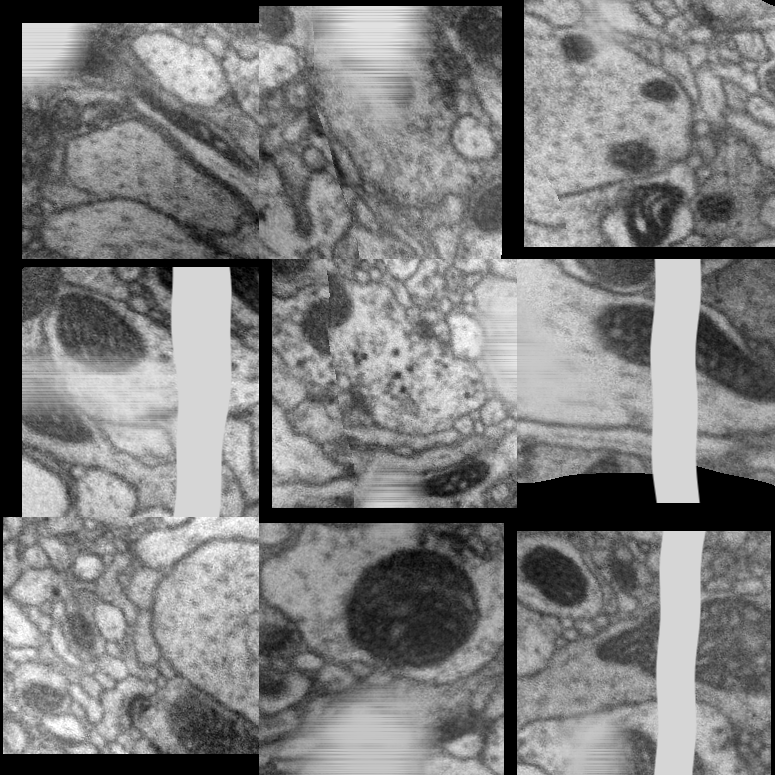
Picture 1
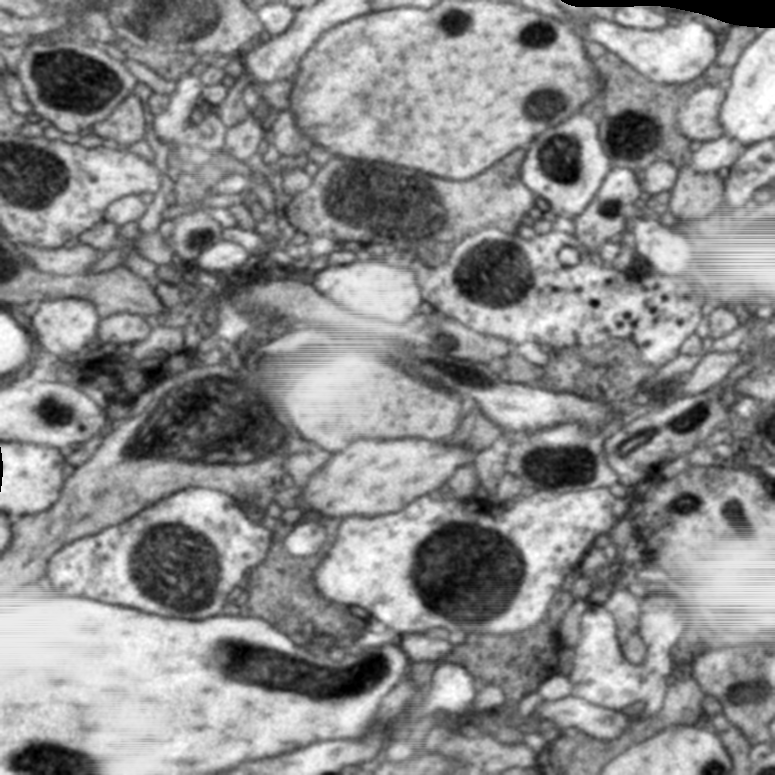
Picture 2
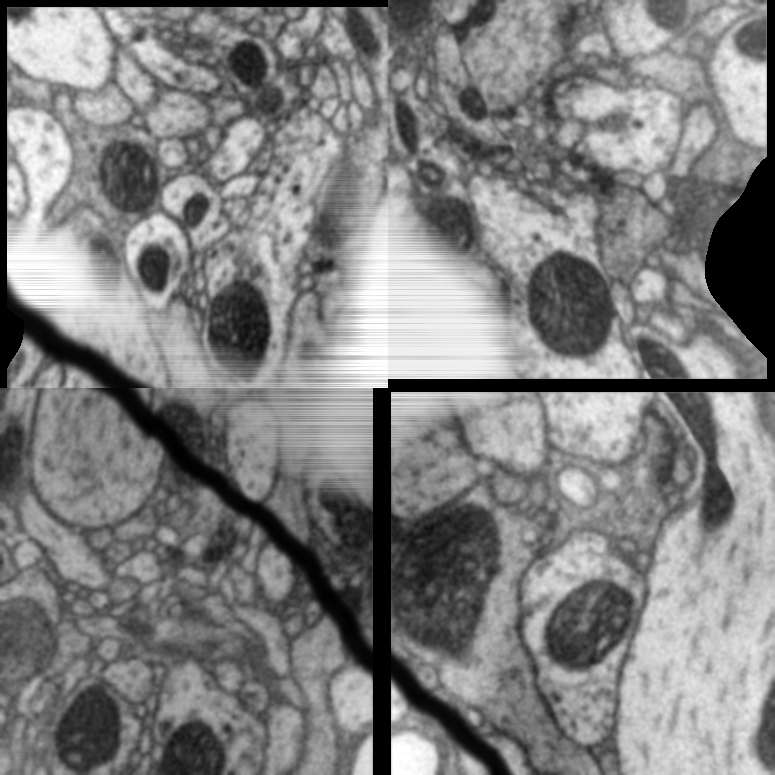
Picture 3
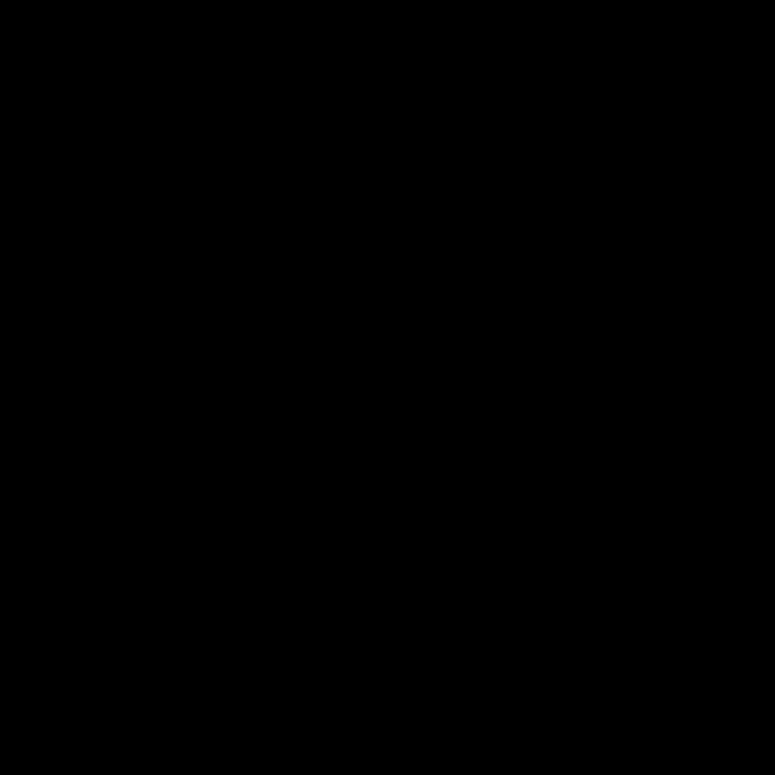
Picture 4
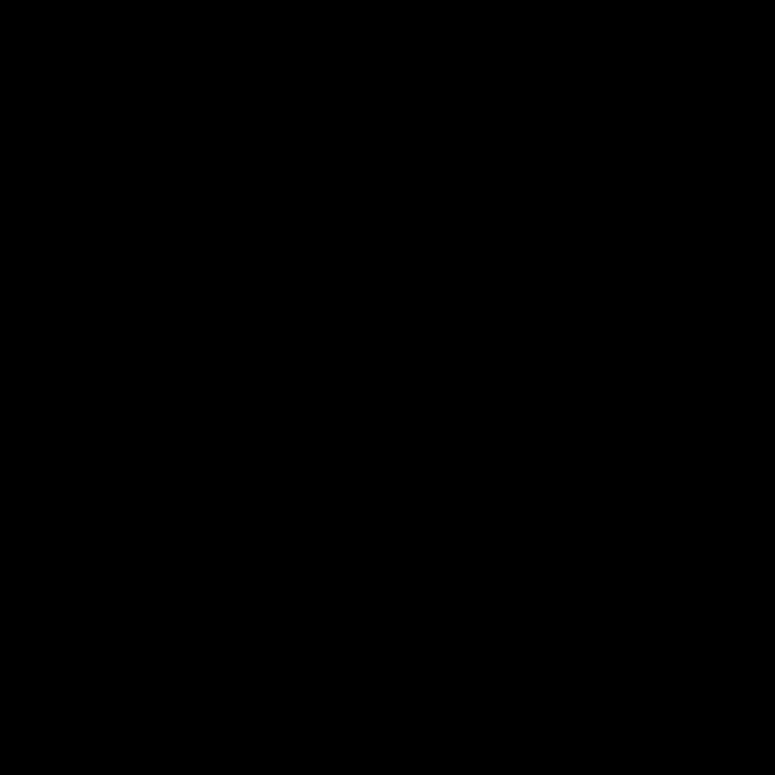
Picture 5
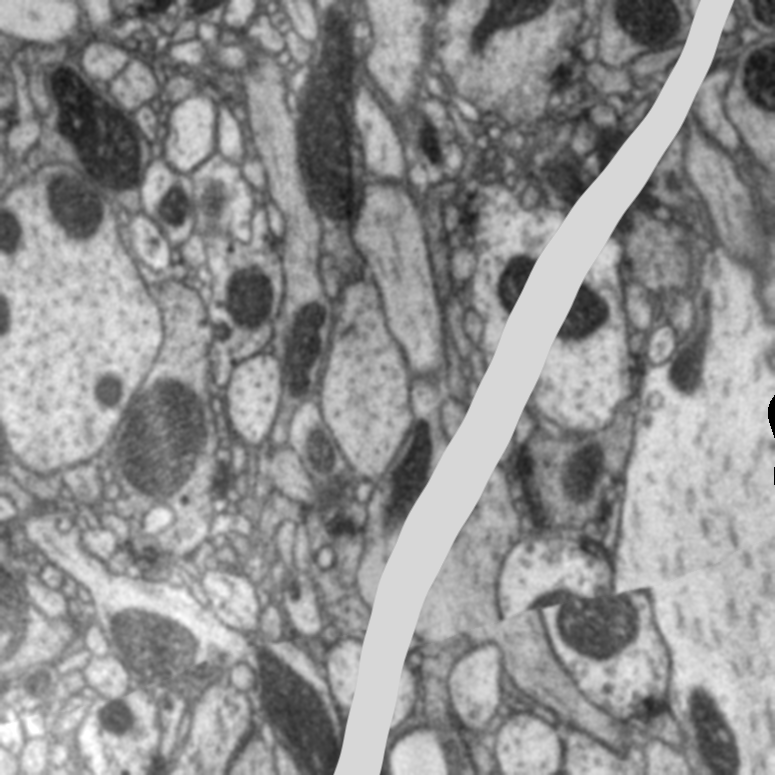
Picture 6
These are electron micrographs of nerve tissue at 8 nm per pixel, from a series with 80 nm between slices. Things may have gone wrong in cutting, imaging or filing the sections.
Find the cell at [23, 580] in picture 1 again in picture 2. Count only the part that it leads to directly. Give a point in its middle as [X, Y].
[172, 127]

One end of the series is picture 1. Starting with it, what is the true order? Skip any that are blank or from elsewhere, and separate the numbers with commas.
1, 2, 3, 6

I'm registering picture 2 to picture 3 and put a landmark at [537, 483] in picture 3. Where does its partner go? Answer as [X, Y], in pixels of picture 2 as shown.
[315, 499]

